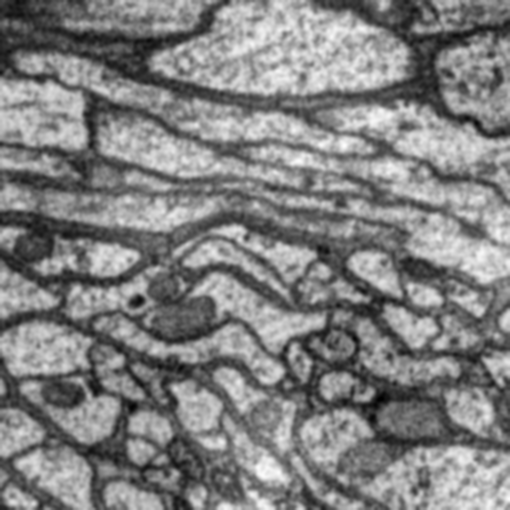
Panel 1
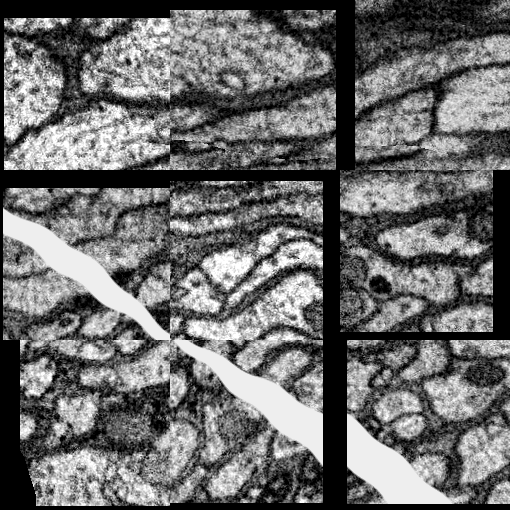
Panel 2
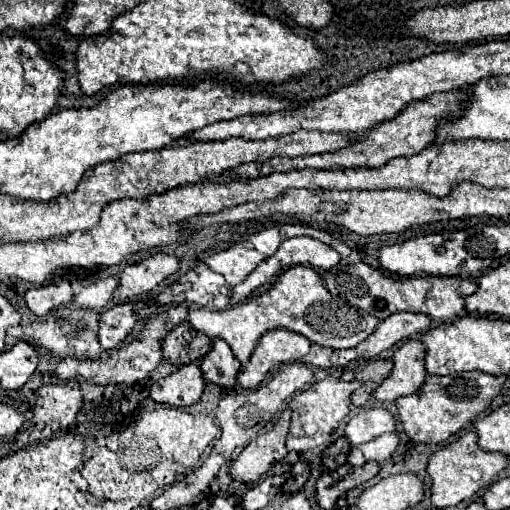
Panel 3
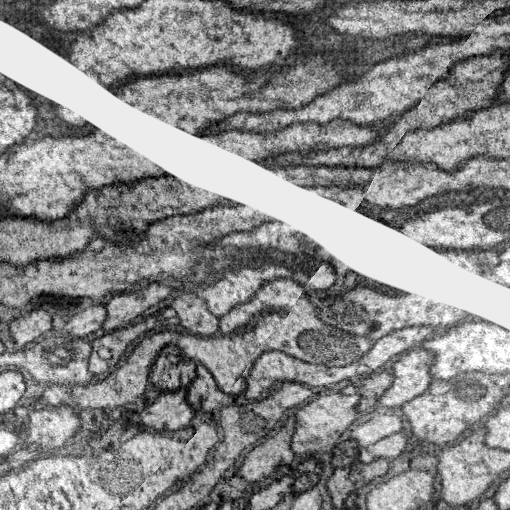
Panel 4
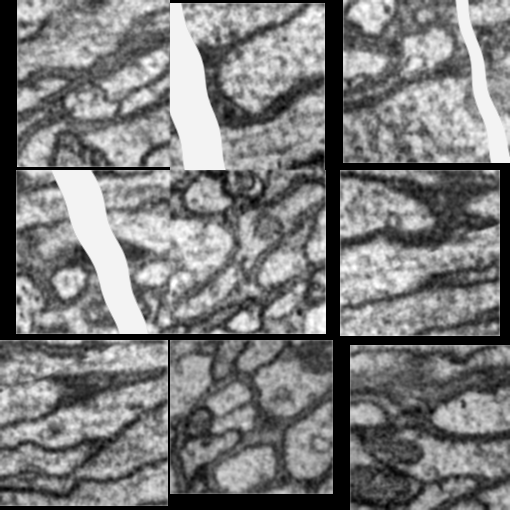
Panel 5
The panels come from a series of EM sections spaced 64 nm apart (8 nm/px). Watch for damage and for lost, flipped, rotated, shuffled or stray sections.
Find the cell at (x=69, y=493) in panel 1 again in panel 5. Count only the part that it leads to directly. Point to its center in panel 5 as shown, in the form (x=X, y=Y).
(x=311, y=446)

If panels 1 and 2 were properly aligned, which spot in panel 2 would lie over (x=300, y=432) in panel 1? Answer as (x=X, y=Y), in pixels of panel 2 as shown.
(x=195, y=441)

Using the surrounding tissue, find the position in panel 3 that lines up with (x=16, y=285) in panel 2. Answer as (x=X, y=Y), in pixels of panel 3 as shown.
(x=8, y=253)

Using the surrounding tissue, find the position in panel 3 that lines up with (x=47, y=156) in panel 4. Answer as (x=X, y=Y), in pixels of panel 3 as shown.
(x=62, y=134)

